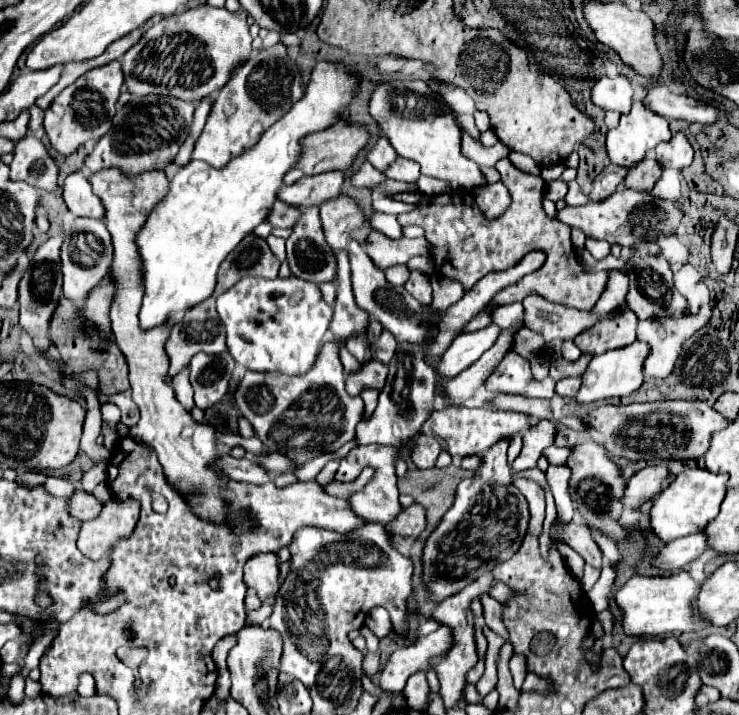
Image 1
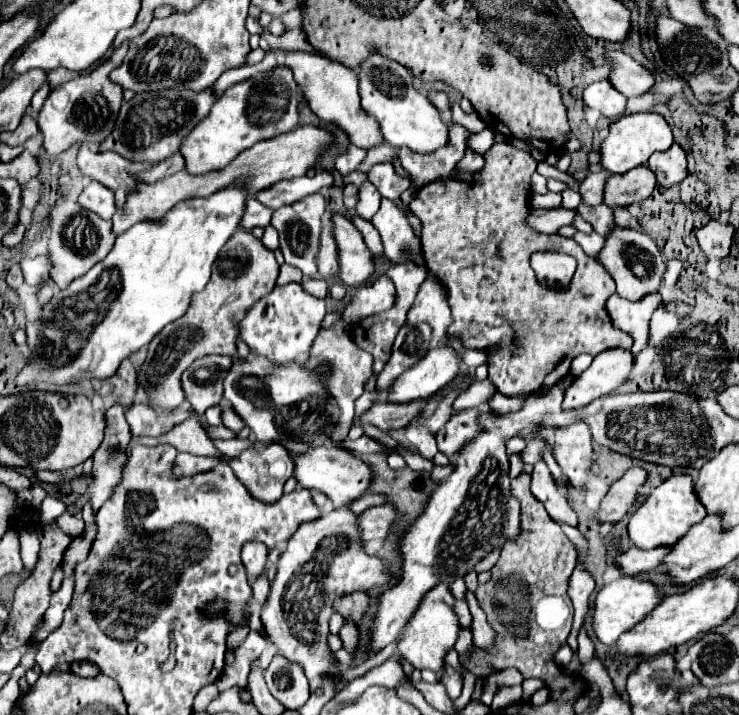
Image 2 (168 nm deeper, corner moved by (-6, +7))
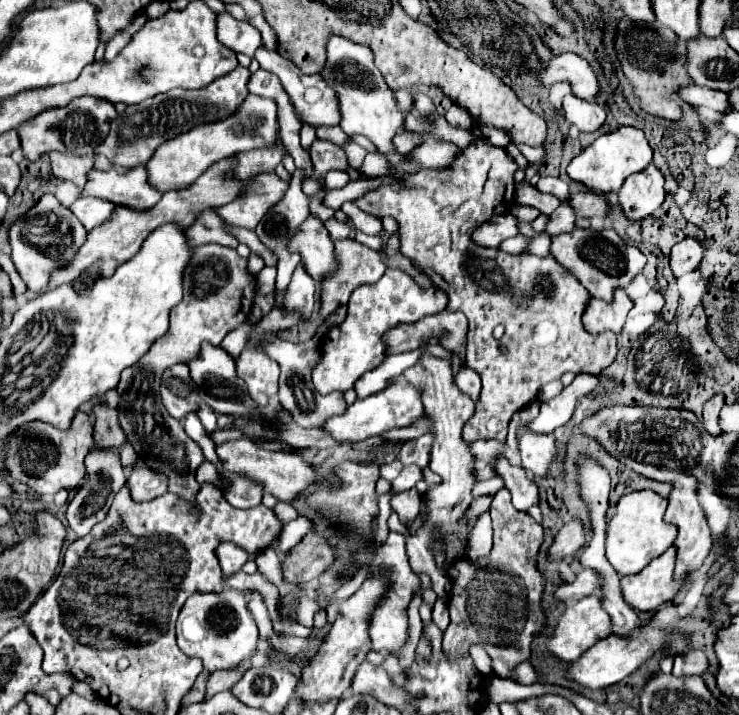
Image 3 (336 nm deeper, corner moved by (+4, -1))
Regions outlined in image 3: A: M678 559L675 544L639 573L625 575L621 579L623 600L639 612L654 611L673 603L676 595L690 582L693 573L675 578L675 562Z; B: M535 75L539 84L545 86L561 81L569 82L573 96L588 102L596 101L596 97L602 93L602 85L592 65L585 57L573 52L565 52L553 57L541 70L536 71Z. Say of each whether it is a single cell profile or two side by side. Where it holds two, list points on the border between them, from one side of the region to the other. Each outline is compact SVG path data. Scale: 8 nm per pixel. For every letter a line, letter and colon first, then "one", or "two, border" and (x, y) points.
A: one
B: one

